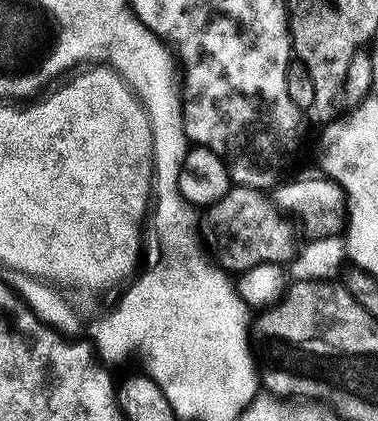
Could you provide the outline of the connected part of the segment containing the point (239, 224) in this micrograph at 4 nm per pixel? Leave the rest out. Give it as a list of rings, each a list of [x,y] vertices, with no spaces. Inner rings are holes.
[[[238,185],[229,188],[222,200],[207,207],[202,218],[215,259],[229,272],[243,272],[267,262],[291,263],[298,251],[296,230],[292,224],[293,219],[265,191]]]

